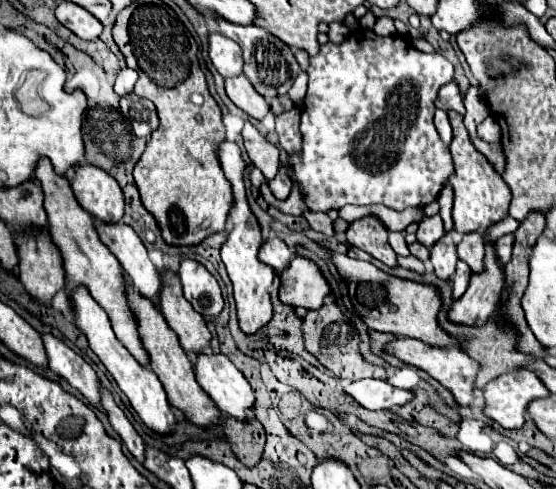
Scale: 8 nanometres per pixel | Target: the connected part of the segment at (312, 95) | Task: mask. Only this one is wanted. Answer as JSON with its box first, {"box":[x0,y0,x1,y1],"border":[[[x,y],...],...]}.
{"box":[289,29,453,211],"border":[[[357,29],[351,31],[347,35],[347,39],[339,45],[335,43],[325,43],[321,45],[321,53],[317,57],[311,57],[311,65],[307,69],[309,75],[309,89],[305,95],[305,107],[301,113],[301,135],[303,135],[303,147],[299,155],[289,155],[289,161],[293,165],[293,173],[289,173],[289,177],[297,179],[303,199],[307,203],[307,207],[311,211],[329,211],[329,209],[339,209],[347,203],[351,205],[373,205],[373,203],[381,203],[385,207],[403,211],[407,207],[425,207],[431,201],[437,199],[439,191],[445,187],[445,183],[449,181],[449,175],[453,173],[453,161],[449,155],[449,149],[441,143],[437,129],[433,125],[433,113],[435,113],[435,99],[437,99],[437,91],[449,83],[453,79],[453,65],[451,61],[447,61],[443,55],[439,53],[423,53],[419,49],[415,49],[407,39],[399,37],[399,35],[389,35],[389,37],[379,37],[375,35],[371,29]]]}

